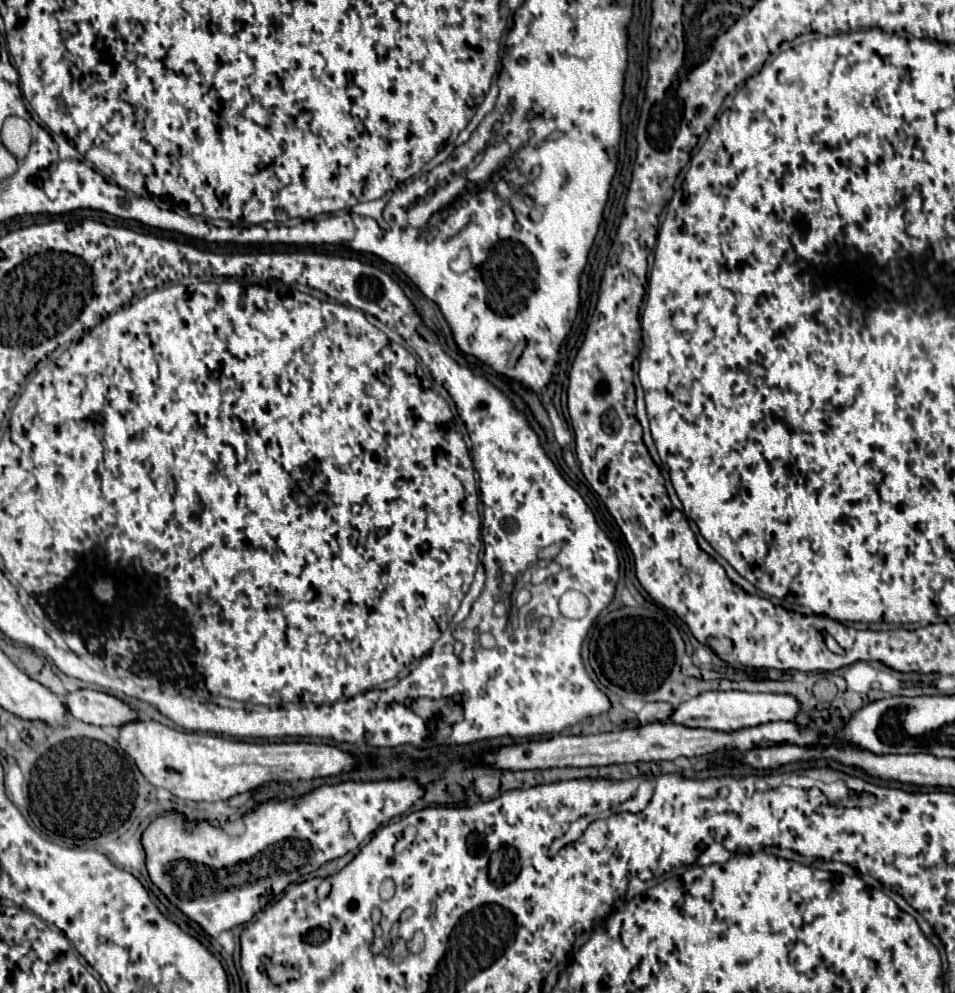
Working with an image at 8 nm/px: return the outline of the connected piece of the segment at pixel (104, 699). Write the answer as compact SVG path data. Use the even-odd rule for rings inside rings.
M99 690L67 694L67 708L71 716L95 726L121 726L121 722L133 722L133 718L139 718L135 708Z

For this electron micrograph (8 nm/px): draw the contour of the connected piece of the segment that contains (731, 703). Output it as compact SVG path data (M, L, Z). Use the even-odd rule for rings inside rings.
M703 692L695 698L685 700L673 708L669 720L687 728L707 728L717 732L737 732L749 726L759 726L767 722L793 720L799 704L789 694L751 694L751 692Z

